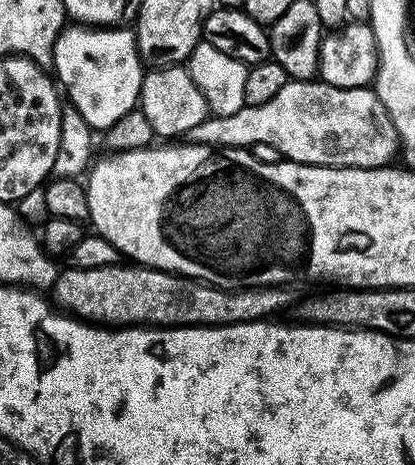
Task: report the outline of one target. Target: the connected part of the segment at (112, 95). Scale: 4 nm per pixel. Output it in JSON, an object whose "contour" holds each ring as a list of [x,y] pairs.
{"contour":[[[124,25],[65,26],[54,45],[52,67],[67,102],[68,99],[72,102],[69,103],[71,110],[78,112],[93,132],[102,133],[118,117],[137,110],[146,64],[140,59],[135,30]]]}

